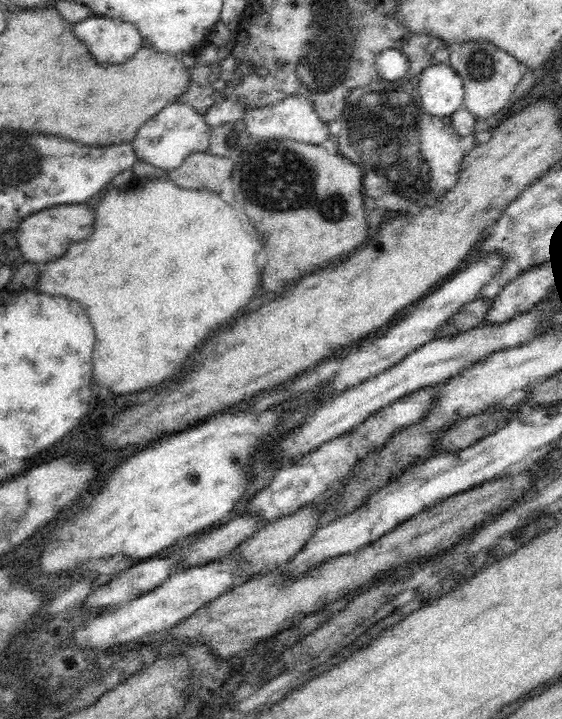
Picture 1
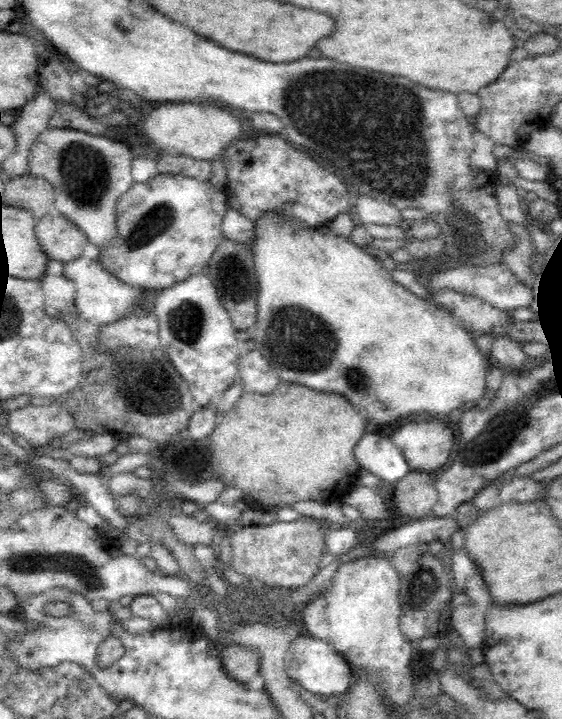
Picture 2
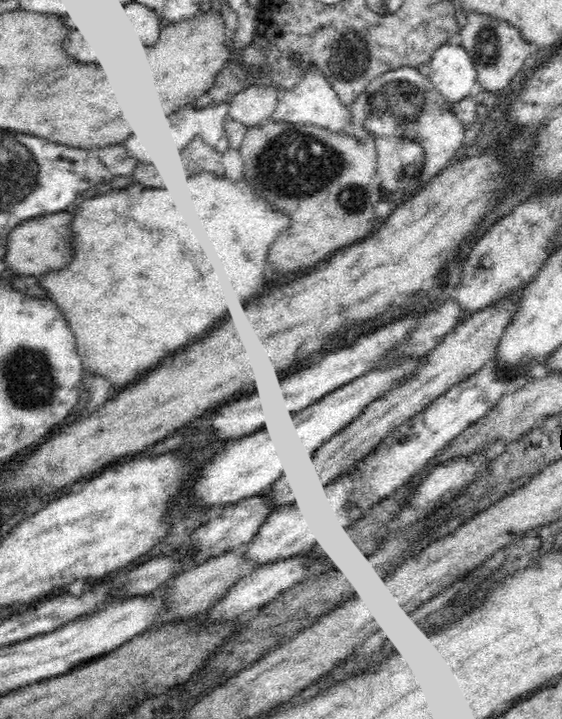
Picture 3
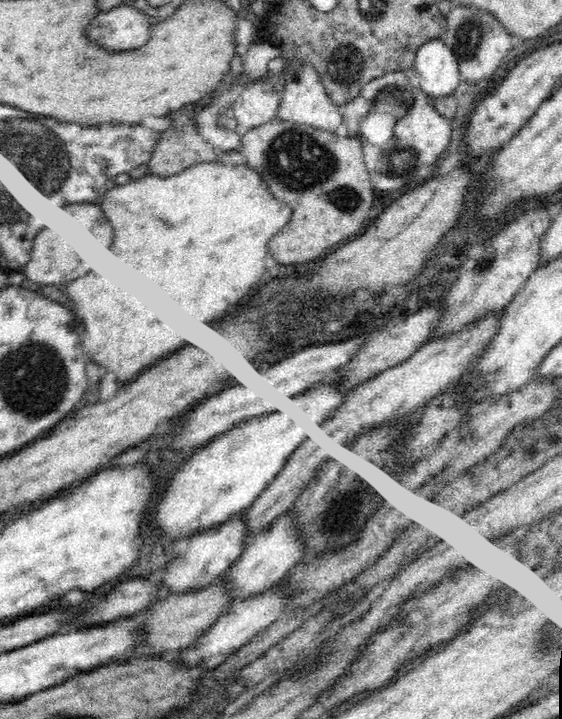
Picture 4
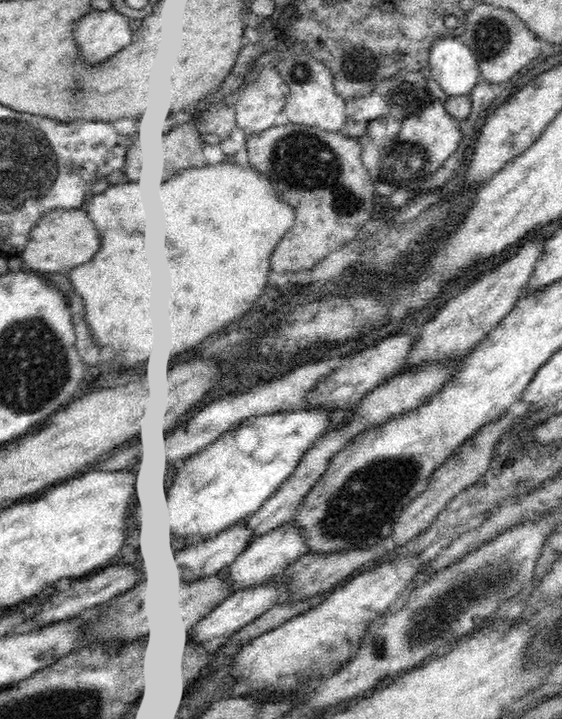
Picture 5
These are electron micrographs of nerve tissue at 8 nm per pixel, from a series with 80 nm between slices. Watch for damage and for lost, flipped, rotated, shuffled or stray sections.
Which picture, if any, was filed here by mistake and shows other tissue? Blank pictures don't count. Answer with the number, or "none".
2

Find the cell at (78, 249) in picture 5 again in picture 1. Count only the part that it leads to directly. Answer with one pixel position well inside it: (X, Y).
(43, 237)

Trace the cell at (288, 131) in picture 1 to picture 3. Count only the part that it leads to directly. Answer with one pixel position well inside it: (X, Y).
(312, 102)

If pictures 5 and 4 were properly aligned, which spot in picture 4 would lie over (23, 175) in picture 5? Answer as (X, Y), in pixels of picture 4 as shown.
(38, 174)

